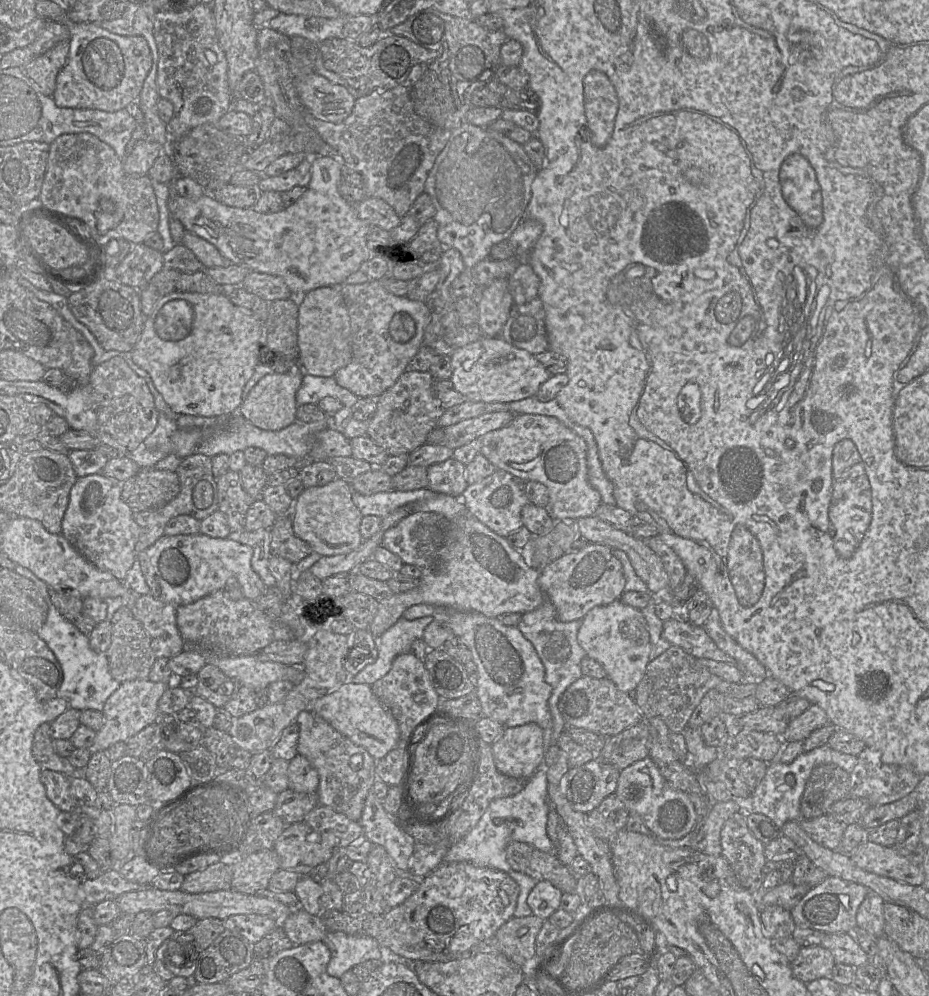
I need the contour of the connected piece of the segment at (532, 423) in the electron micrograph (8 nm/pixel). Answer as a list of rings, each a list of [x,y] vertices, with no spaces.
[[[518,414],[507,425],[490,431],[479,438],[480,453],[497,469],[524,480],[537,481],[549,490],[548,510],[556,521],[573,523],[579,518],[593,516],[602,503],[600,493],[588,481],[587,444],[585,440],[552,416]]]

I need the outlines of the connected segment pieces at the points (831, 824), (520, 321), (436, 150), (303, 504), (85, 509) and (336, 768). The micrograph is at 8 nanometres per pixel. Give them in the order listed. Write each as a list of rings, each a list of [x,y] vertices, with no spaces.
[[[824,814],[811,819],[799,819],[801,828],[818,844],[834,851],[843,837],[847,825]]]
[[[539,296],[522,305],[513,305],[501,335],[512,346],[532,355],[549,349],[546,312]]]
[[[401,85],[360,95],[359,98],[354,99],[350,115],[340,123],[320,120],[305,110],[304,119],[341,162],[347,163],[363,176],[363,189],[367,197],[381,198],[395,210],[400,218],[408,214],[414,200],[424,192],[427,174],[451,134],[451,130],[440,128],[418,116],[413,109],[408,89]]]
[[[336,477],[323,486],[305,488],[295,500],[293,530],[321,556],[349,553],[363,542],[360,524],[363,515],[352,501],[350,484]]]
[[[98,473],[78,477],[70,491],[60,533],[88,562],[119,580],[125,580],[136,560],[135,545],[140,537],[133,511],[122,499],[122,483]]]
[[[310,710],[301,711],[296,722],[299,725],[297,753],[306,757],[319,774],[316,791],[319,805],[328,806],[359,822],[367,795],[376,780],[376,760]]]

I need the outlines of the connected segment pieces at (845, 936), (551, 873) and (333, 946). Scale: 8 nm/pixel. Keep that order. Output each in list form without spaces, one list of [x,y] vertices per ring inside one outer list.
[[[824,933],[820,945],[833,954],[836,963],[856,968],[870,962],[853,933]]]
[[[511,841],[506,847],[510,866],[536,880],[548,880],[562,893],[576,893],[576,876],[565,866],[555,852],[544,852],[521,841]]]
[[[328,932],[325,943],[330,949],[331,959],[327,965],[327,973],[339,978],[355,965],[370,959],[384,959],[391,954],[369,936],[351,936],[344,932]]]

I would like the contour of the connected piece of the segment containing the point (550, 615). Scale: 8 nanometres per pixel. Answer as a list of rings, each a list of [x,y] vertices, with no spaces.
[[[545,596],[545,600],[537,609],[522,614],[517,627],[535,648],[539,658],[545,667],[545,680],[552,687],[552,694],[548,705],[552,715],[552,727],[545,731],[545,752],[549,745],[557,743],[564,729],[565,721],[559,710],[559,699],[565,690],[576,680],[581,678],[581,660],[587,655],[577,640],[582,620],[562,622],[557,617],[557,610],[551,600]]]

